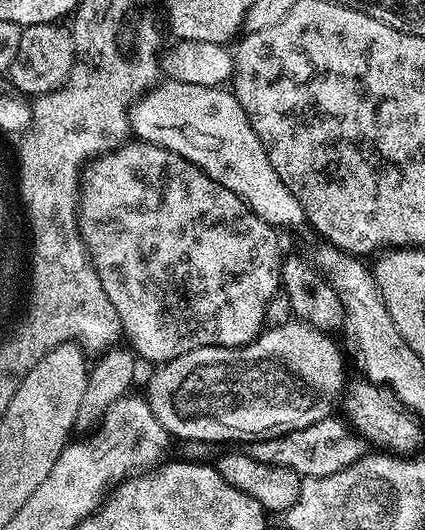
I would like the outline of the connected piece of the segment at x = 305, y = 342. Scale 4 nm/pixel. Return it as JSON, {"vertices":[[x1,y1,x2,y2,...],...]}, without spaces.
{"vertices":[[290,318,287,324,278,322,273,325,274,329,263,331,262,335,251,344,245,344,242,348,221,348,220,346,208,346,207,348,197,348,188,354,184,354,175,360,167,360,161,365,162,368,154,376,154,385,148,391,150,407,153,408,159,422,164,426,166,432,171,437,182,440,199,440,202,444,230,444,226,446,238,446,241,440,253,442,256,440,267,440,288,434,292,430,304,430,304,426,312,426,321,420,329,420,339,411,344,400,344,393,348,388,346,380,346,360,342,357,342,348,333,339,331,333,322,332,318,328,313,328,311,324,303,322,298,318]]}

